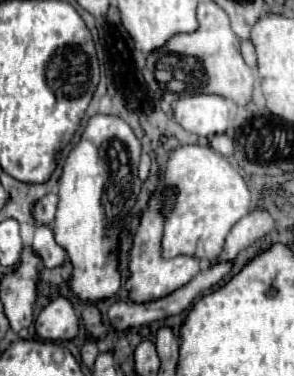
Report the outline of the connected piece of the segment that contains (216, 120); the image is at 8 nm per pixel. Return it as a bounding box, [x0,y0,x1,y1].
[174,94,228,136]

